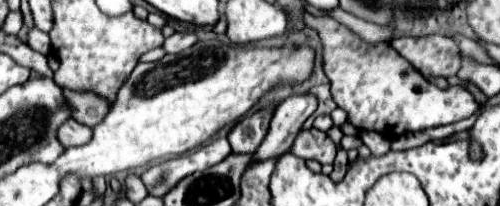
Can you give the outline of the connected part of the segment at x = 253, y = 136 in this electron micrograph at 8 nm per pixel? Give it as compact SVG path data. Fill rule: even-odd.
M267 107L251 117L241 119L229 133L229 143L233 153L255 153L255 149L265 139L271 117L273 117L273 107Z

